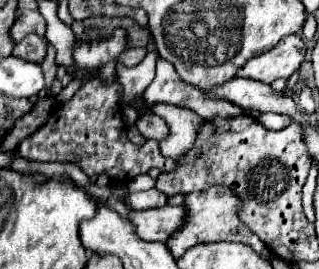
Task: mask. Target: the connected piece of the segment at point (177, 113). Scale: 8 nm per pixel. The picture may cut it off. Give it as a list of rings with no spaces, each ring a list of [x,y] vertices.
[[[153,105],[153,107],[143,107],[138,112],[138,115],[142,115],[147,111],[163,117],[171,129],[169,137],[165,141],[159,143],[161,147],[161,155],[163,157],[171,157],[171,159],[177,159],[177,157],[183,157],[191,147],[193,147],[193,141],[197,137],[197,129],[201,127],[201,121],[193,111],[189,109],[181,109],[181,107],[173,107],[173,105]]]

